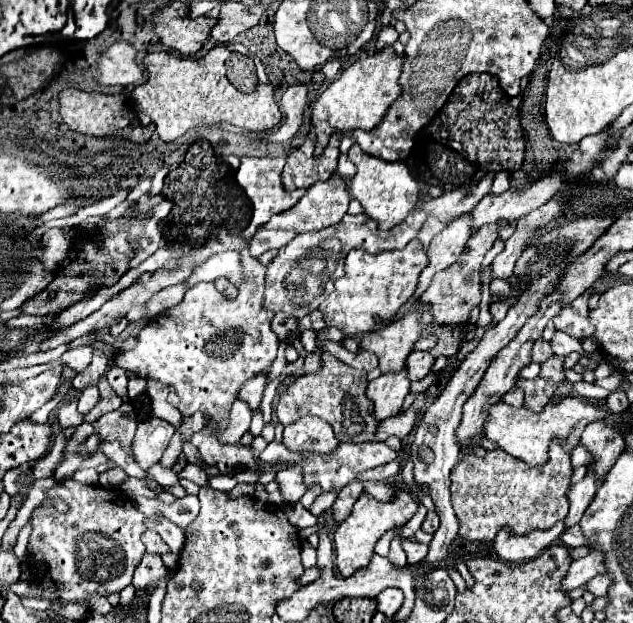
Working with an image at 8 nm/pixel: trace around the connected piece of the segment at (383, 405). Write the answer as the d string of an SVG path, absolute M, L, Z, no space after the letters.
M406 370L398 374L382 374L380 378L372 380L366 388L366 394L368 400L372 400L374 404L374 418L382 422L390 416L396 416L408 390L410 390L410 380Z

